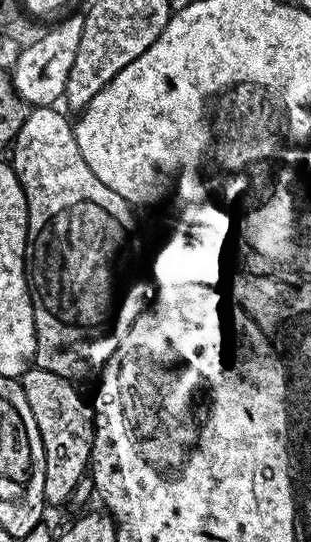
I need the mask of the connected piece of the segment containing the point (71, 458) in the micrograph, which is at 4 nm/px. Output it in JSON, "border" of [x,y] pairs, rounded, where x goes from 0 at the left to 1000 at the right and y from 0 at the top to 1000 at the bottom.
{"border":[[[96,677],[64,697],[74,729],[87,729],[87,744],[100,751],[100,766],[113,766],[113,788],[125,788],[125,810],[138,810],[138,913],[148,934],[196,932],[225,923],[244,895],[277,878],[299,839],[299,749],[244,718],[238,705],[219,696],[177,692],[177,685]]]}

